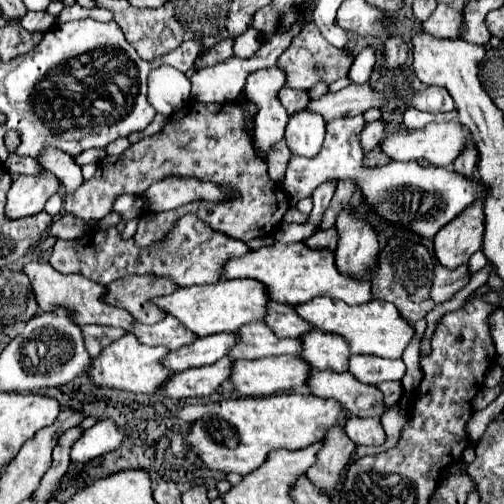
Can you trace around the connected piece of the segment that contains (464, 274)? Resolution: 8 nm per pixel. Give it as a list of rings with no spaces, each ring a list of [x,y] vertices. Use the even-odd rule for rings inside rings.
[[[435,264],[433,274],[435,274],[435,278],[433,278],[433,286],[431,286],[431,300],[435,304],[443,304],[443,302],[451,300],[451,296],[469,282],[467,264],[455,268],[455,270],[447,270],[447,268]]]

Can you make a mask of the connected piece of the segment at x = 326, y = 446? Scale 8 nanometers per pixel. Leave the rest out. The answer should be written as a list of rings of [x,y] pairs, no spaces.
[[[333,426],[323,438],[323,448],[317,452],[317,462],[307,470],[307,478],[315,482],[325,494],[333,494],[339,472],[349,462],[357,444],[345,434],[343,426]]]

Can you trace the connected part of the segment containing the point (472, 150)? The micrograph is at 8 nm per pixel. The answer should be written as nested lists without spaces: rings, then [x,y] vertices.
[[[469,142],[469,144],[465,146],[465,150],[453,160],[451,168],[453,168],[455,172],[459,172],[459,174],[471,174],[471,176],[473,176],[473,168],[475,168],[477,160],[479,160],[479,152],[477,152],[475,144]]]

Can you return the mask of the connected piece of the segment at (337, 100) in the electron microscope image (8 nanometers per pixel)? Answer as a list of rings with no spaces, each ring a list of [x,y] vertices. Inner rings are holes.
[[[317,84],[309,90],[311,100],[307,104],[309,112],[317,112],[325,118],[325,122],[345,116],[363,114],[371,106],[381,106],[387,102],[387,96],[383,92],[377,92],[371,86],[345,86],[343,90],[335,94],[327,94],[327,84]],[[321,96],[321,98],[319,98]]]

